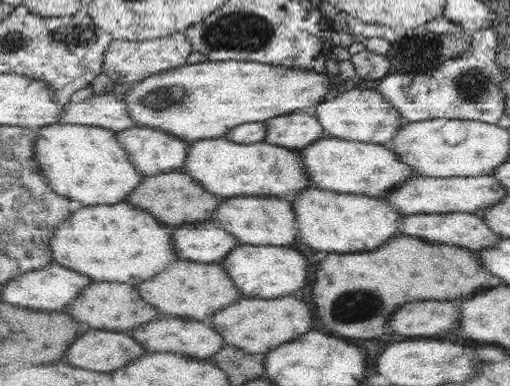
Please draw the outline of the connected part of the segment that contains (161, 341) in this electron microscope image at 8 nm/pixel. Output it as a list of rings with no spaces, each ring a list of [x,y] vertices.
[[[161,316],[137,327],[129,334],[136,341],[139,341],[140,345],[143,345],[143,348],[147,351],[181,353],[206,360],[219,353],[226,345],[226,340],[223,340],[223,336],[219,336],[219,332],[215,328],[203,324],[203,321],[181,319],[179,317]]]

